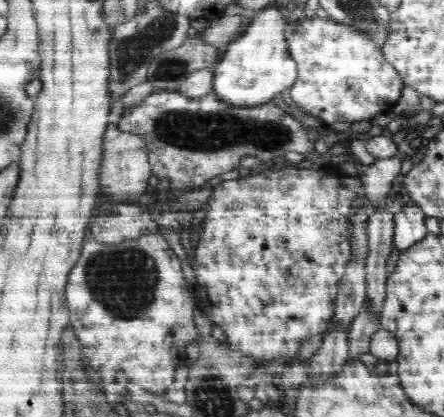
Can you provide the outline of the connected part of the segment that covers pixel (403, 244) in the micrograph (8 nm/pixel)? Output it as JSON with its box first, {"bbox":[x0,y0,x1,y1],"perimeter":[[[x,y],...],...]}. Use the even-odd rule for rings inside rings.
{"bbox":[393,203,427,254],"perimeter":[[[415,203],[403,205],[401,212],[395,213],[393,242],[399,254],[427,234],[425,220],[426,214]]]}

